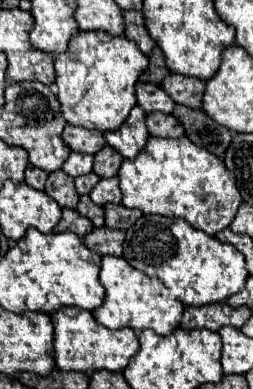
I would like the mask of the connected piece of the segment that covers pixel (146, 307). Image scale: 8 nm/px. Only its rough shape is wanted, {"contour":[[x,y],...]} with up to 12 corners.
{"contour":[[103,257],[109,329],[171,335],[185,305],[159,279]]}

